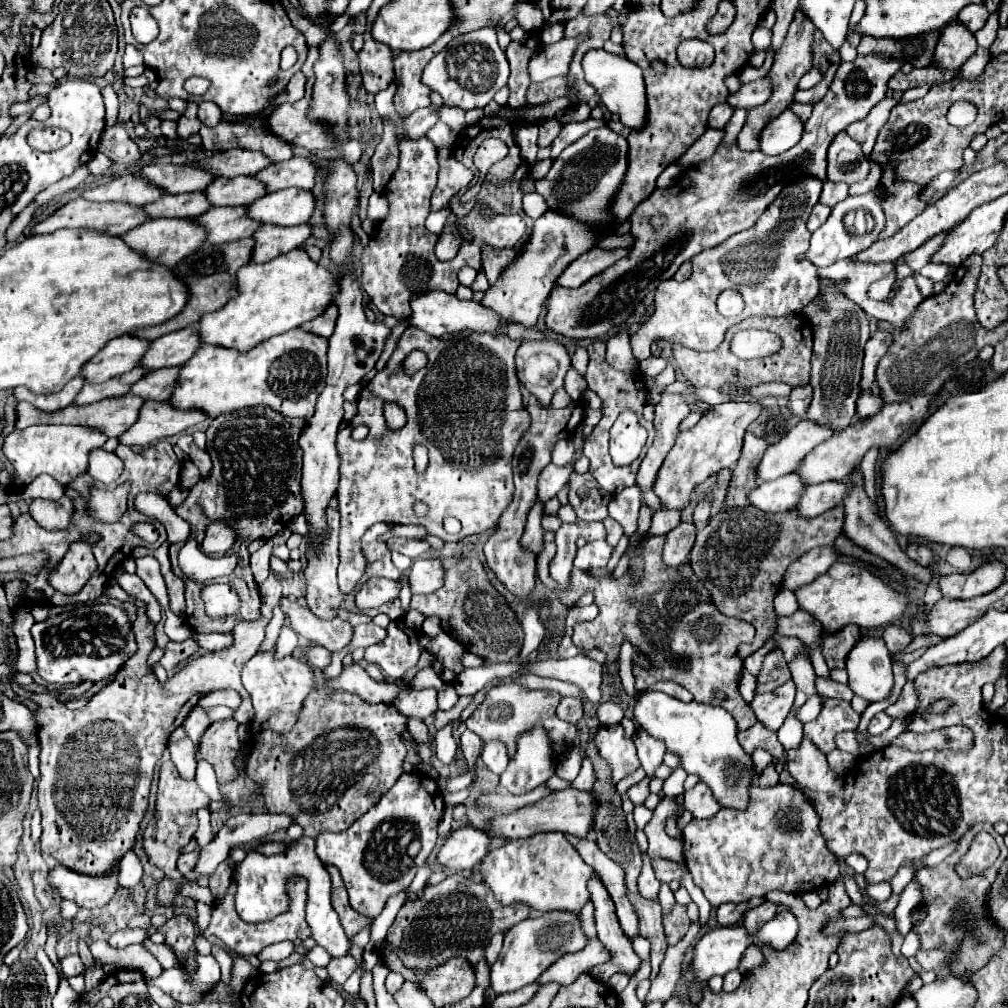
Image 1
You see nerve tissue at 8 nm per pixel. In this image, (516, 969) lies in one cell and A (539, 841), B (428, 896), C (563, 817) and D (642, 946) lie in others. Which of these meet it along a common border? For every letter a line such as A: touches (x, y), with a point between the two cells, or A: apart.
A: touches (563, 910)
B: touches (516, 923)
C: apart
D: apart

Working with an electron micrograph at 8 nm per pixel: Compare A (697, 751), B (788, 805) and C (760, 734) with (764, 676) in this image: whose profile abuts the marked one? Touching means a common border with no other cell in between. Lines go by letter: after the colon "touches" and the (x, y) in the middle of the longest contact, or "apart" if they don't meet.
A: apart
B: apart
C: apart

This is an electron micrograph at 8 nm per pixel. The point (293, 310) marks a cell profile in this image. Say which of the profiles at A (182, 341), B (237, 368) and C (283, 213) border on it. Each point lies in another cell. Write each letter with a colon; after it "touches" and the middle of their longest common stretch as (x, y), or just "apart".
A: touches (199, 335)
B: touches (254, 345)
C: apart

